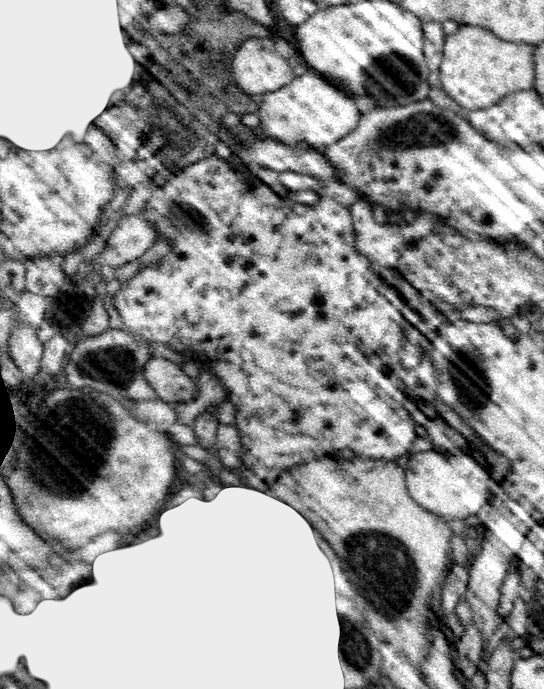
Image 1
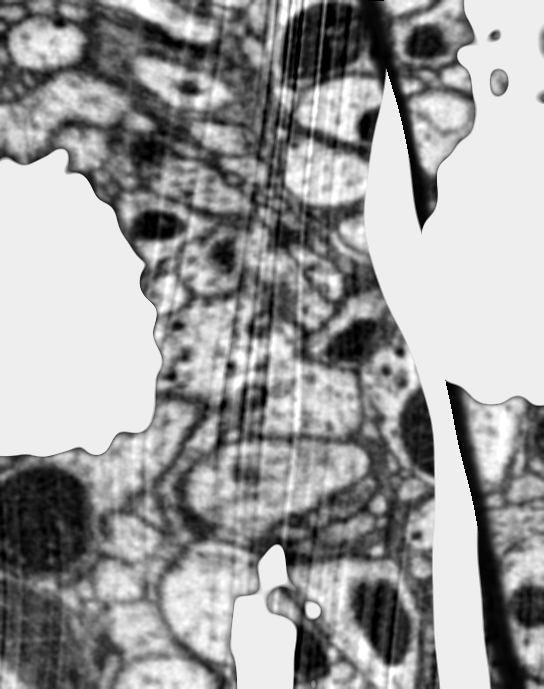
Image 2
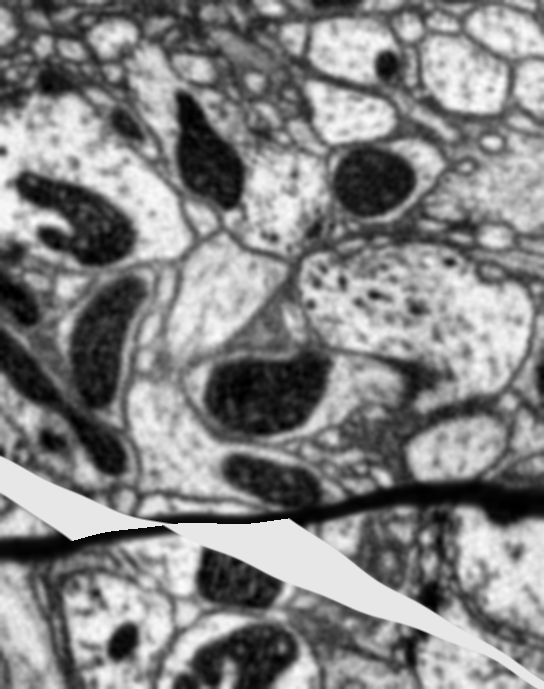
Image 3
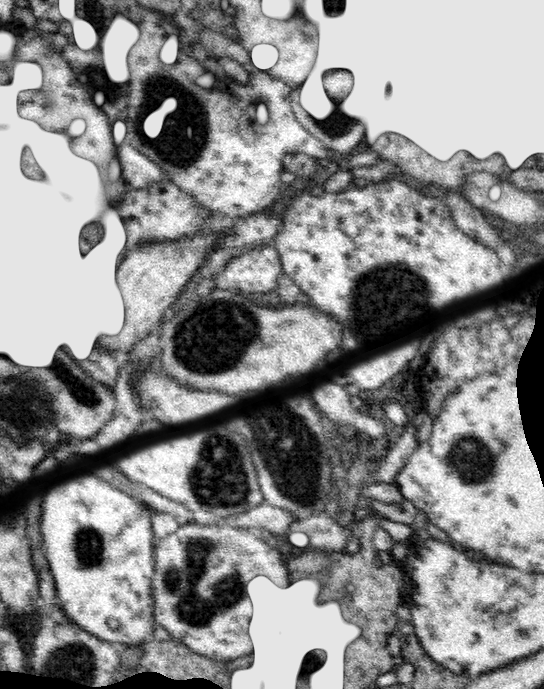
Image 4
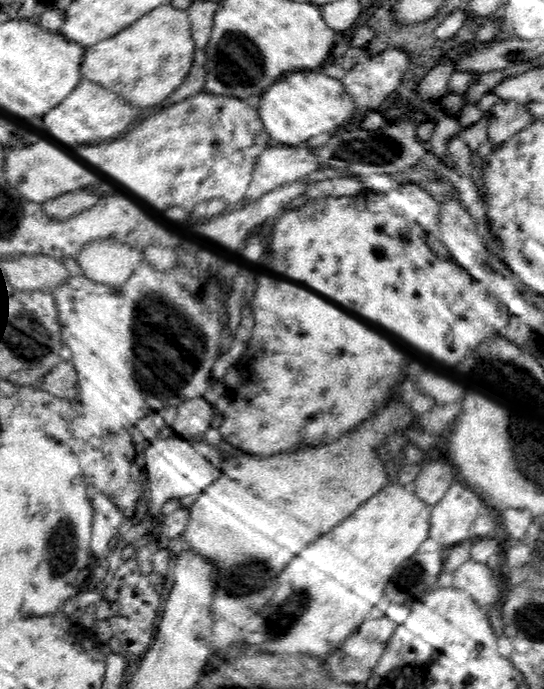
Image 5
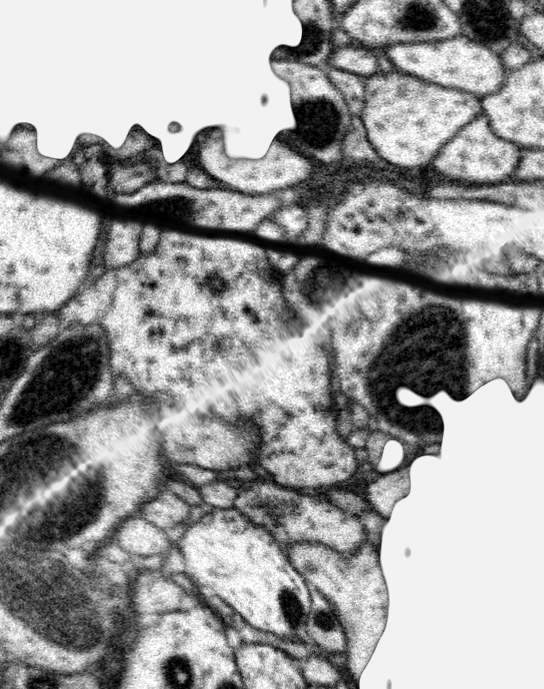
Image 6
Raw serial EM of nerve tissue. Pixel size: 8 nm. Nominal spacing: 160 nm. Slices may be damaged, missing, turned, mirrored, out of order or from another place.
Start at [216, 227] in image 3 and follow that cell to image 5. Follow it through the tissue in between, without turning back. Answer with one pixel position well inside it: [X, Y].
[455, 229]

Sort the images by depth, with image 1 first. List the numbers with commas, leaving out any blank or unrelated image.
1, 5, 6, 2, 4, 3

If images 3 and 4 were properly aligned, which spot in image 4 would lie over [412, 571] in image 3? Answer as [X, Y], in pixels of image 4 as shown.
[376, 507]

